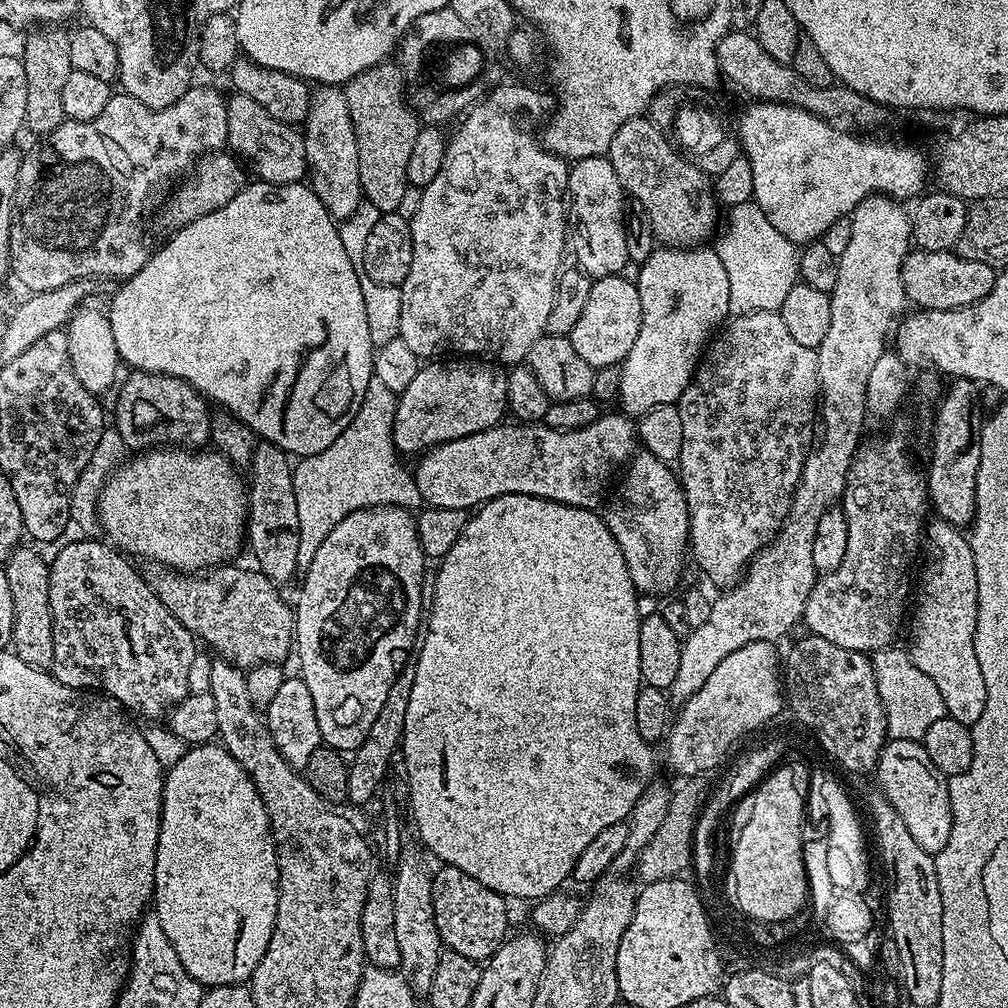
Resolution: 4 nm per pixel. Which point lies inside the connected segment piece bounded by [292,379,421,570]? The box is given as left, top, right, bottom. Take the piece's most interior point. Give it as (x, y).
(361, 469)

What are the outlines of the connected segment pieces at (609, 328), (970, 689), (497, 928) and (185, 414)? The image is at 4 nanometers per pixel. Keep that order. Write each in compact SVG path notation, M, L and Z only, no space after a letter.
M621 274L593 280L590 298L574 325L570 337L574 350L578 350L592 368L615 368L623 364L638 339L638 330L642 326L642 298L638 298L635 283L626 277Z
M936 518L926 528L926 552L924 573L920 576L920 589L915 589L916 613L911 613L912 646L910 655L914 666L938 686L945 702L947 716L966 725L973 725L982 718L986 708L986 682L982 682L982 666L974 655L974 630L978 622L978 570L974 566L974 550L968 544L968 536L950 522Z
M446 864L437 869L432 876L432 901L434 922L438 926L443 947L474 961L487 962L509 935L509 901L490 890L490 886L482 886L478 878L470 878L470 874L458 870L458 866Z
M132 370L127 373L129 376L125 378L119 385L120 393L116 396L116 432L124 439L124 444L128 448L136 448L132 450L151 450L157 446L204 446L210 440L210 426L212 425L212 412L210 411L209 401L205 400L200 393L191 388L182 378L174 378L168 376L164 372L141 372Z

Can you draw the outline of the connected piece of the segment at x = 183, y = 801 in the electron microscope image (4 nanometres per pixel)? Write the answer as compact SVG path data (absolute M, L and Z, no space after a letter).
M209 742L189 747L180 762L167 769L164 777L158 850L154 866L154 886L156 887L154 915L158 918L158 922L162 922L162 930L166 930L166 938L170 938L170 946L174 946L174 954L178 954L178 962L182 962L190 978L194 978L205 989L251 981L258 962L262 962L262 954L266 954L266 946L270 946L270 938L278 914L279 883L280 867L276 861L276 844L272 841L272 823L268 820L266 806L254 782L250 782L246 770L242 770L242 766L238 766L238 762L234 762L232 755L219 743Z

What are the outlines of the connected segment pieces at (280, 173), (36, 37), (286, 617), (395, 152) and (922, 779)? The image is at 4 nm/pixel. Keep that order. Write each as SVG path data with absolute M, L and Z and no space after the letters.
M233 91L227 97L227 145L245 161L250 160L257 176L263 183L294 184L307 175L308 163L305 156L303 135L293 126L280 123L271 117L254 98Z
M40 26L29 31L24 40L22 59L26 70L26 118L27 131L37 132L40 138L47 137L66 117L62 110L62 85L73 70L70 62L68 32L60 26Z
M217 566L211 570L205 571L203 574L177 574L171 570L161 570L159 567L149 567L149 572L146 572L147 579L150 581L153 590L158 594L158 598L162 602L162 606L166 606L166 610L170 610L170 614L174 614L174 618L178 618L178 622L182 622L182 626L186 626L186 630L190 630L197 641L209 644L213 648L211 651L215 653L221 660L226 660L230 664L236 665L237 668L245 670L258 666L259 664L280 664L287 658L288 652L294 648L294 633L296 631L296 618L294 608L291 603L288 604L280 597L281 589L273 584L270 578L266 578L263 572L248 568L228 568L232 566Z
M396 62L376 64L343 85L346 106L350 106L350 118L354 122L354 138L358 142L360 191L363 199L373 203L380 213L397 211L404 195L410 191L410 150L414 150L422 124L410 104L404 101L404 87L404 70Z
M889 739L880 752L875 776L880 783L879 791L888 799L890 806L894 806L898 818L906 822L906 830L910 830L914 842L918 842L918 846L927 852L940 852L942 846L946 846L946 838L950 838L952 829L948 780L938 766L930 762L930 754L926 754L923 743L919 740Z

